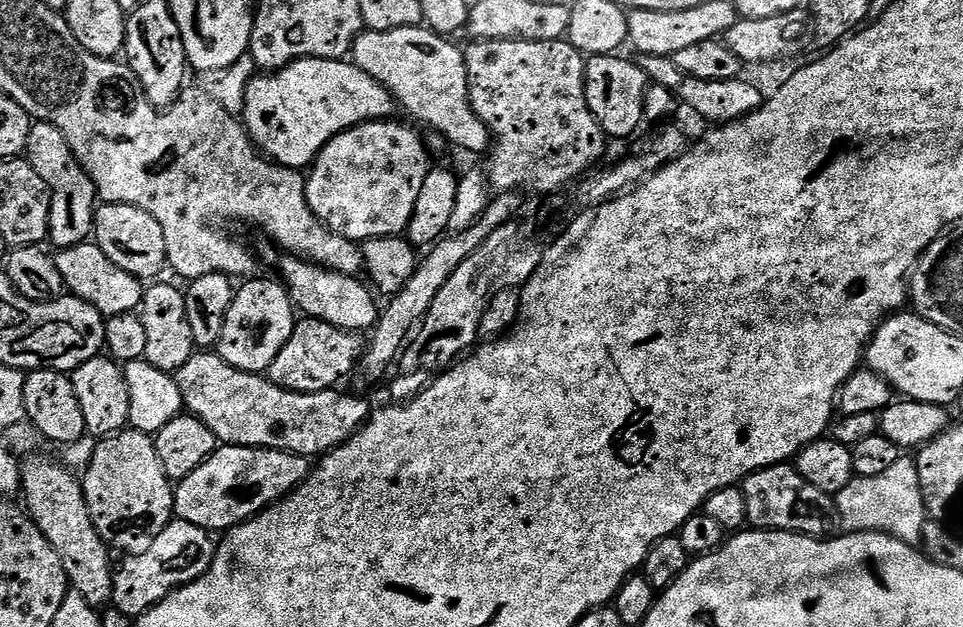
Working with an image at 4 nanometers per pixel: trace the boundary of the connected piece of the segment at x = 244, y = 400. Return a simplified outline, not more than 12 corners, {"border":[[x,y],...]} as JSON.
{"border":[[197,350],[174,375],[221,445],[319,458],[374,411]]}

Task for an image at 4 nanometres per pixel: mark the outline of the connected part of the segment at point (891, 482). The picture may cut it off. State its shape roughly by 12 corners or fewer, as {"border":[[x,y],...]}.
{"border":[[915,459],[835,493],[845,533],[913,546],[926,513]]}

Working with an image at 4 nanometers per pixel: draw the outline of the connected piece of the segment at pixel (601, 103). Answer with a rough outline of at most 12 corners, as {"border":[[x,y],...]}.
{"border":[[635,59],[585,63],[586,102],[605,137],[635,137],[650,81]]}

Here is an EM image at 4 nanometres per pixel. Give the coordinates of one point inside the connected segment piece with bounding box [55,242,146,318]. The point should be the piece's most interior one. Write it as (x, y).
(88, 274)

